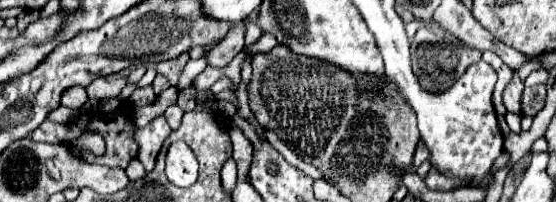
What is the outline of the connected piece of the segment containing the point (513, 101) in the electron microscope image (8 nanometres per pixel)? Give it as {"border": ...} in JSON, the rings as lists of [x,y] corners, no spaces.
{"border":[[[514,73],[512,81],[506,85],[504,89],[504,105],[510,113],[518,113],[520,115],[520,97],[522,97],[522,91],[524,91],[524,83],[520,79],[518,73]]]}

